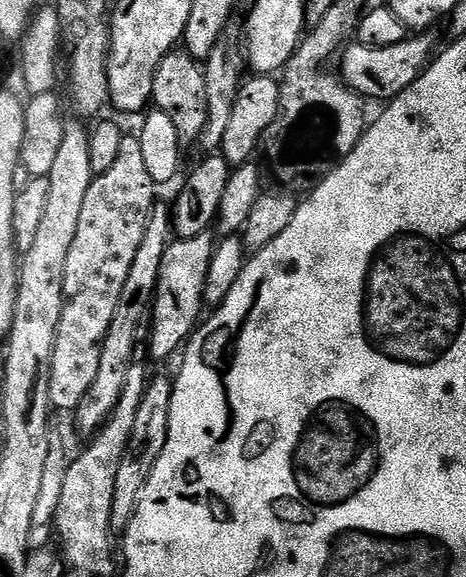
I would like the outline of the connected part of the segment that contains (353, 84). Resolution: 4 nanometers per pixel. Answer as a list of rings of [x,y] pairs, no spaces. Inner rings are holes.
[[[421,30],[418,31],[416,34],[406,35],[403,42],[399,42],[398,44],[395,44],[393,46],[375,46],[374,48],[372,48],[371,46],[363,46],[362,44],[356,42],[346,43],[339,52],[339,60],[341,56],[341,72],[339,71],[340,79],[343,81],[345,87],[350,88],[352,92],[356,92],[357,95],[362,98],[368,98],[368,96],[370,96],[370,98],[373,100],[381,100],[380,102],[388,102],[390,100],[394,100],[395,97],[397,97],[399,94],[403,94],[404,92],[406,92],[409,87],[412,86],[412,84],[421,77],[421,73],[425,71],[427,65],[434,59],[435,51],[433,52],[433,47],[436,46],[437,40],[435,37],[432,36],[433,34],[434,33],[432,31]]]

